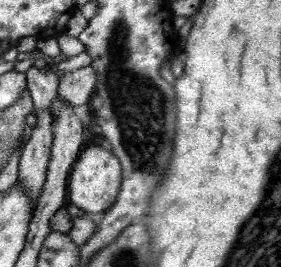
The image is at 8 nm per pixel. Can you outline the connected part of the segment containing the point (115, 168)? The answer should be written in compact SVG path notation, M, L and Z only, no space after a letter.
M101 146L83 147L69 174L67 202L84 212L106 212L116 201L121 187L121 165L113 152Z

